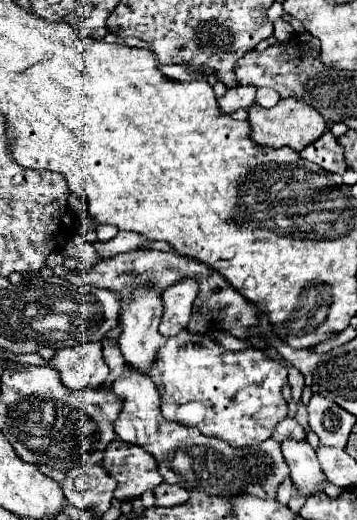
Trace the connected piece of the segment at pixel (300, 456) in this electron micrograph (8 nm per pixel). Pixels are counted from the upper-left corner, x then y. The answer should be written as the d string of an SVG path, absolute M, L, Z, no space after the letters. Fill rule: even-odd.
M284 439L282 441L282 455L290 467L292 483L298 487L298 495L310 497L322 491L322 483L326 481L316 453L308 441Z

